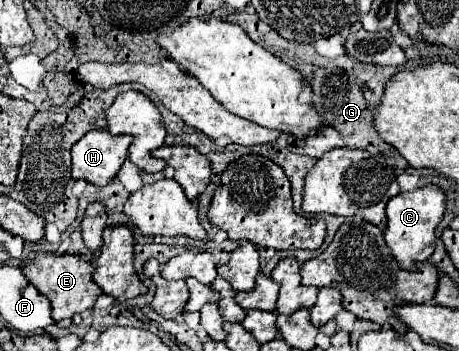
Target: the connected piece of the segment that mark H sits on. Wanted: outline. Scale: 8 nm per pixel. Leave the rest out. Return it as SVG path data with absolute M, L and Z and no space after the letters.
M98 129L86 133L72 147L72 177L74 179L86 179L88 183L94 183L94 185L108 185L116 177L122 163L126 161L130 141L132 141L132 137L112 135L108 131L98 131Z

